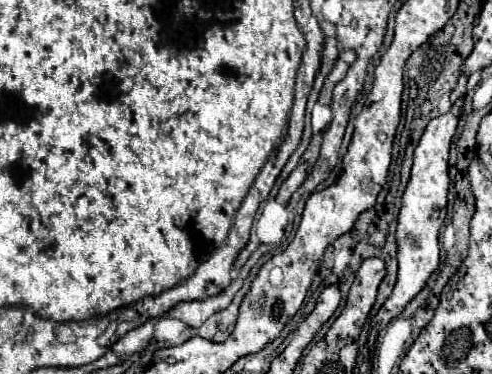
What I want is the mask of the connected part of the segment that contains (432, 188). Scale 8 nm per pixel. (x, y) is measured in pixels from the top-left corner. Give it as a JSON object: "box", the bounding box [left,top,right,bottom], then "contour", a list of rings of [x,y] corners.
{"box":[377,108,459,324],"contour":[[[453,108],[451,112],[433,118],[423,136],[421,142],[417,144],[413,152],[413,168],[411,168],[411,178],[409,184],[403,192],[401,198],[401,210],[397,216],[397,232],[395,238],[399,242],[397,246],[397,260],[399,260],[399,272],[397,272],[397,282],[391,292],[391,296],[385,300],[385,304],[377,312],[377,320],[383,324],[387,316],[399,316],[403,308],[423,290],[427,284],[429,276],[433,270],[439,266],[439,230],[445,220],[445,208],[447,208],[447,190],[449,190],[449,172],[447,172],[447,162],[449,162],[449,146],[453,140],[453,134],[457,130],[459,122],[459,112]]]}

